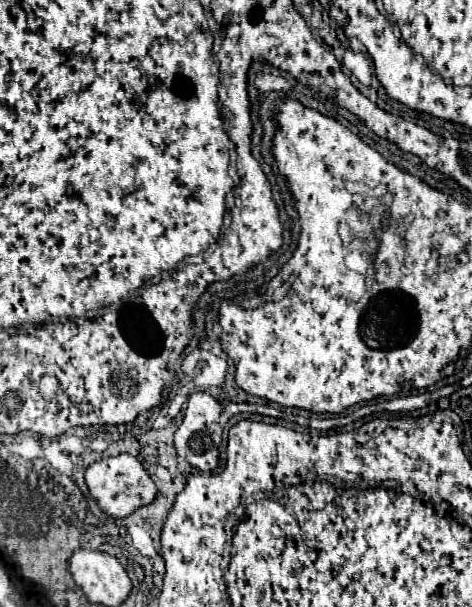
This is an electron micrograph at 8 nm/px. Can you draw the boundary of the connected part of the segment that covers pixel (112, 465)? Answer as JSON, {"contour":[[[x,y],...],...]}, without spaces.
{"contour":[[[119,454],[115,458],[105,458],[91,464],[85,470],[85,484],[101,512],[111,518],[125,518],[136,509],[151,504],[153,498],[157,496],[157,488],[151,476],[143,468],[143,464],[131,454]]]}

